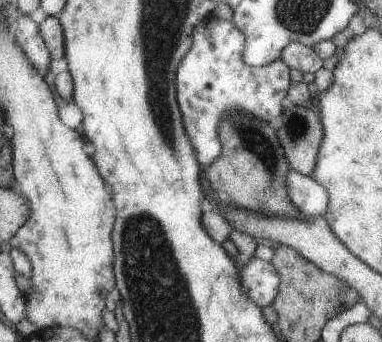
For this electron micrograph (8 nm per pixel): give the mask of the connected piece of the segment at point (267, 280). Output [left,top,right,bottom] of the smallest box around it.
[239,256,281,308]

